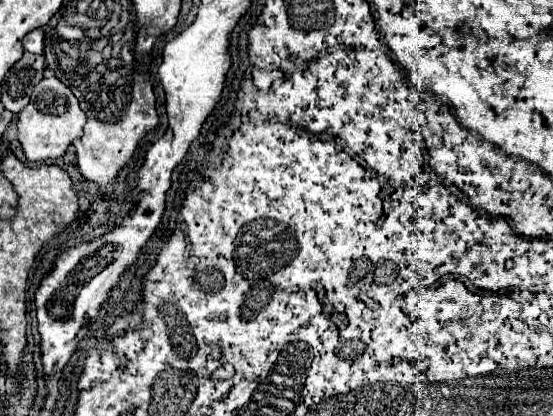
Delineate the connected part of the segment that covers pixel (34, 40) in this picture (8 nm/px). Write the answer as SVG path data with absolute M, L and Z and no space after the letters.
M42 29L30 31L30 33L24 37L22 45L24 45L24 49L26 49L28 53L42 55L42 51L44 51L44 31L42 31Z

